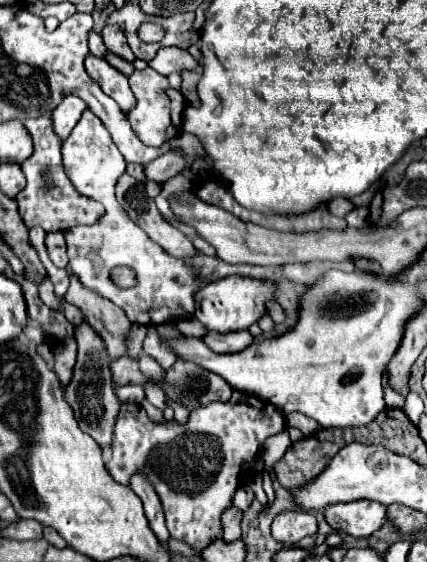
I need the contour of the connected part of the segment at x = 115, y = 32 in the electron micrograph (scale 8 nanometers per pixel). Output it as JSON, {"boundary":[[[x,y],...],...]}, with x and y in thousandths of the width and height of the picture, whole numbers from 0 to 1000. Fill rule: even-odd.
{"boundary":[[[269,44],[265,48],[246,48],[237,55],[237,66],[241,66],[241,73],[246,73],[246,80],[251,80],[255,91],[274,94],[279,101],[288,101],[297,109],[311,109],[316,105],[311,91],[302,87],[302,80],[293,73],[293,62],[288,62],[288,55],[279,48],[269,48]]]}

